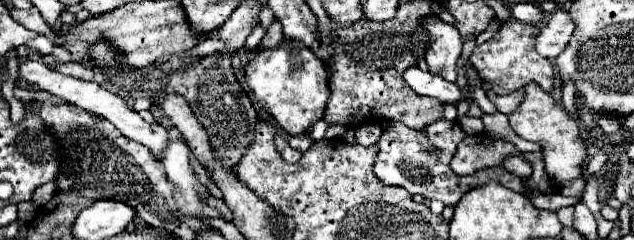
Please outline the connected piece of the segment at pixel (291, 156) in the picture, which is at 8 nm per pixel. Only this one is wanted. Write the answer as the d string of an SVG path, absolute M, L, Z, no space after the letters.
M276 138L276 144L278 144L278 152L280 152L280 156L286 160L286 162L298 162L300 158L302 158L302 152L300 150L296 150L296 148L290 148L288 146L288 142L284 140L284 138Z

